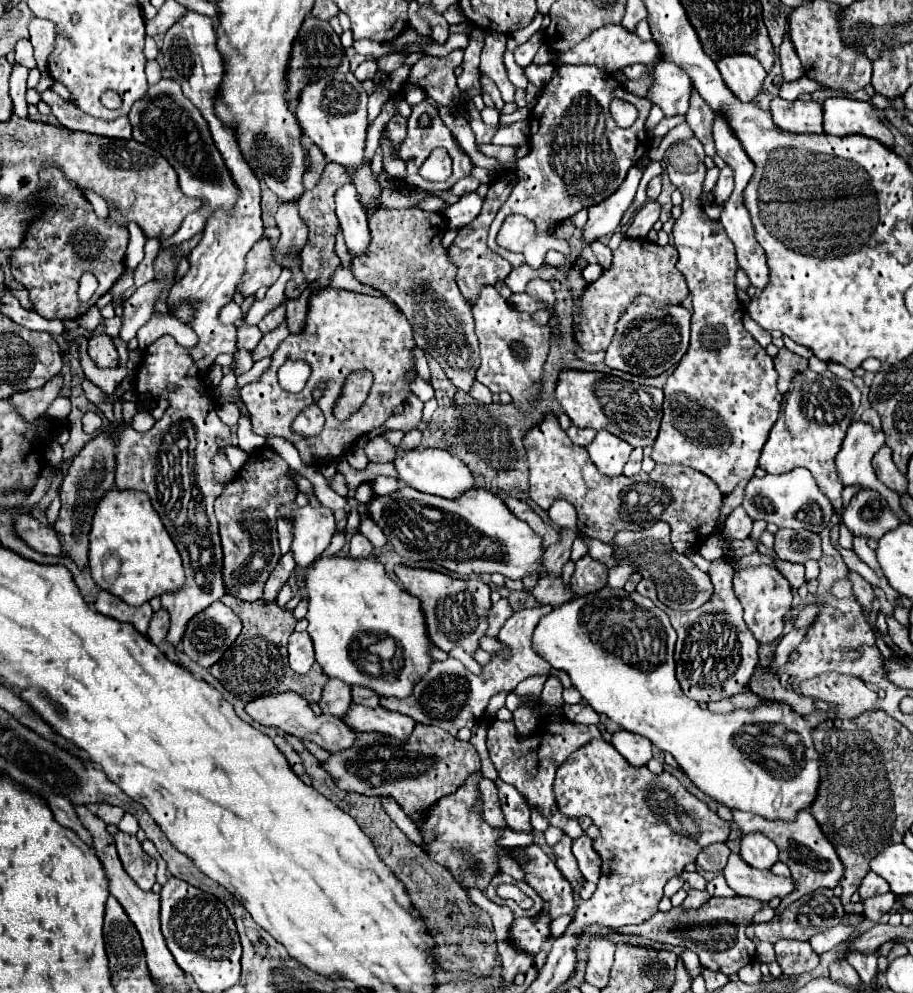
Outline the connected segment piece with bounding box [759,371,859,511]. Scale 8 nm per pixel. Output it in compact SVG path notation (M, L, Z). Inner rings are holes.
M827 371L827 375L795 375L791 381L791 391L783 395L779 419L763 445L759 467L773 475L791 471L795 467L809 469L821 491L839 511L843 485L837 479L835 455L839 453L845 431L851 425L857 409L859 391L851 381L831 375L831 371Z

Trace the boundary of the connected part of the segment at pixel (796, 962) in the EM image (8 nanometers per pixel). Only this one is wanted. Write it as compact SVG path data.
M779 939L775 943L775 953L777 953L777 963L781 965L783 973L787 973L787 975L811 971L819 963L817 953L811 949L811 945L807 941Z

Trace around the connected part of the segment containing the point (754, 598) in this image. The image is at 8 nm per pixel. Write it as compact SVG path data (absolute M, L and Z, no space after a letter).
M759 565L759 567L749 567L749 569L739 569L735 573L733 585L743 605L743 611L745 611L743 617L747 621L747 627L751 629L755 639L759 643L771 643L779 639L783 631L783 615L791 609L791 599L793 599L787 579L783 579L783 575L775 571L775 567Z

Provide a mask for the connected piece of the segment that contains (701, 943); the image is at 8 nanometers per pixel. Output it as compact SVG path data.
M711 897L703 907L683 911L681 907L673 907L669 913L657 913L649 921L643 921L641 925L627 925L619 931L623 933L641 933L647 935L659 943L669 943L677 947L691 949L699 955L701 965L721 971L725 975L737 973L743 965L751 963L755 959L755 947L749 947L745 929L759 911L761 901L753 897Z

